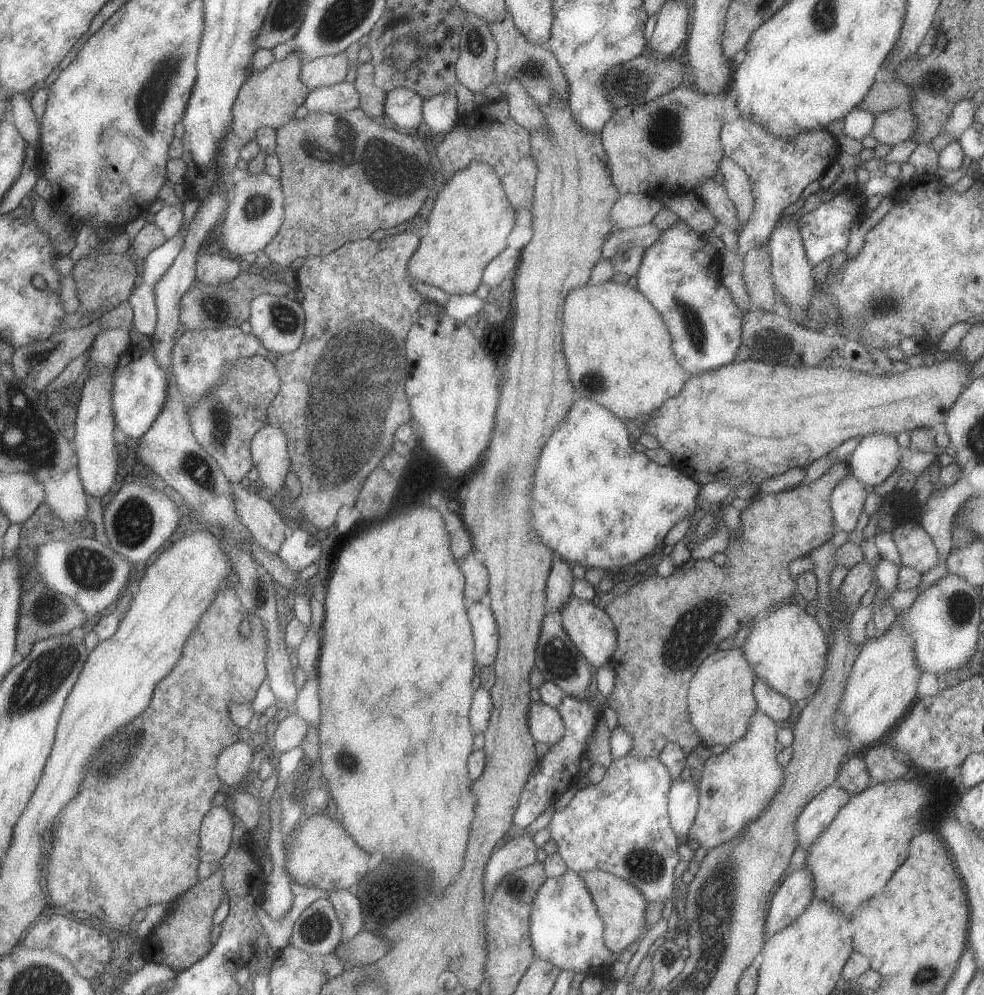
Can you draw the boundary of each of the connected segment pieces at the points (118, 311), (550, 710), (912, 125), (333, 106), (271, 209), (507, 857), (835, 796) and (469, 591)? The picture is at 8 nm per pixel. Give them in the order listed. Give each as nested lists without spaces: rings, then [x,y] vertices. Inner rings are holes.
[[[128,300],[122,302],[103,316],[93,320],[81,328],[70,329],[65,327],[64,330],[52,335],[43,341],[36,341],[18,348],[15,359],[13,360],[14,368],[21,379],[24,379],[33,389],[40,394],[44,392],[46,386],[50,384],[63,370],[73,358],[82,356],[92,344],[94,337],[106,328],[123,329],[130,331],[132,329],[133,308]]]
[[[544,701],[531,702],[528,722],[535,742],[548,746],[556,744],[565,731],[560,713]]]
[[[908,106],[887,109],[875,114],[875,124],[870,136],[874,137],[879,144],[894,146],[910,140],[919,121]]]
[[[342,83],[331,87],[320,87],[310,91],[305,98],[309,113],[339,113],[359,108],[360,95],[353,83]]]
[[[266,172],[257,175],[240,174],[215,238],[220,236],[224,250],[236,258],[263,250],[266,244],[276,236],[284,222],[284,199],[279,178],[272,178]]]
[[[523,834],[513,837],[497,850],[493,850],[484,873],[483,889],[486,904],[490,902],[499,882],[508,873],[537,862],[536,849],[533,838]]]
[[[838,784],[830,785],[814,796],[795,824],[799,845],[808,850],[850,799],[848,792]]]
[[[474,554],[463,556],[456,560],[457,565],[465,576],[466,602],[478,602],[486,600],[489,592],[489,572],[484,564],[480,564]]]

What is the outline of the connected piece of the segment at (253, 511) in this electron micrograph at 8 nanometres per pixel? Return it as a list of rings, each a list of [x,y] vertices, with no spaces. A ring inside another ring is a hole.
[[[241,483],[231,486],[233,503],[240,522],[266,550],[276,553],[289,534],[284,519],[270,501],[261,498]]]

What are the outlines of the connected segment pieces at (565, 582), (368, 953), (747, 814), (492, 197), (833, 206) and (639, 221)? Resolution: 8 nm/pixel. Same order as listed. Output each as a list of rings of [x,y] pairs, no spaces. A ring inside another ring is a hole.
[[[559,556],[553,560],[546,585],[548,609],[560,612],[569,596],[573,594],[575,577],[572,575],[572,567],[573,565],[567,560],[560,559]]]
[[[366,930],[358,933],[348,943],[342,943],[334,954],[343,960],[346,968],[356,965],[372,964],[382,958],[390,950],[390,944],[385,936]]]
[[[760,709],[752,715],[744,736],[731,744],[721,755],[711,755],[706,761],[702,771],[702,778],[699,783],[699,807],[696,818],[689,830],[695,847],[704,846],[711,850],[719,844],[735,839],[744,827],[747,827],[766,808],[772,797],[783,787],[785,769],[777,761],[779,745],[777,742],[776,721],[770,719]]]
[[[472,161],[440,187],[432,211],[424,223],[419,247],[407,262],[409,275],[412,279],[442,289],[449,295],[472,295],[482,283],[486,265],[506,248],[506,236],[512,232],[514,220],[516,212],[504,194],[497,172],[488,163]]]
[[[854,186],[843,193],[834,195],[830,201],[823,202],[819,208],[799,218],[805,253],[813,267],[827,258],[832,258],[838,251],[846,249],[848,238],[850,238],[850,228],[864,215],[865,206],[866,198],[861,187]]]
[[[626,193],[612,207],[610,216],[614,229],[627,229],[651,223],[666,208],[662,200],[646,196],[646,193]]]

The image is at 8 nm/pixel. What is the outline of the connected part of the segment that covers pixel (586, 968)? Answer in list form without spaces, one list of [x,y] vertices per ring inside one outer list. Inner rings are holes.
[[[566,871],[561,877],[547,877],[544,884],[538,889],[532,901],[530,915],[530,938],[534,947],[535,956],[556,966],[561,971],[574,971],[585,976],[598,975],[606,978],[608,968],[613,965],[612,953],[604,940],[605,924],[592,895],[586,888],[582,877],[574,871]]]

